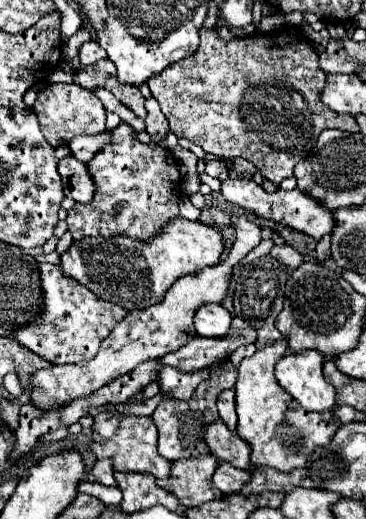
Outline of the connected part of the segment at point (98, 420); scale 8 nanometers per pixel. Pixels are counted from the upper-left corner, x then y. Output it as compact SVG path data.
M101 412L94 417L93 443L91 453L97 459L109 457L113 461L115 471L135 471L135 473L151 473L157 479L169 477L171 461L165 461L157 453L157 427L151 417L131 417L131 415L111 415Z

